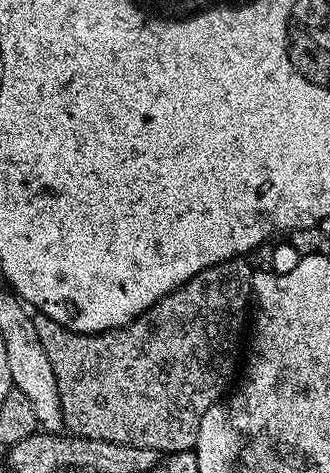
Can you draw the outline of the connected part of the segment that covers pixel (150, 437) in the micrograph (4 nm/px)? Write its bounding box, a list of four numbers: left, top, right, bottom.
[34,257,253,455]

